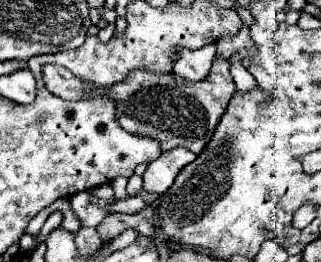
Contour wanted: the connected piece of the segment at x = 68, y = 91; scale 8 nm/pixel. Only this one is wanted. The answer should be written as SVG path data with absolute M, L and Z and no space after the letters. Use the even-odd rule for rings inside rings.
M56 64L44 66L44 82L48 90L52 90L56 96L64 100L80 100L96 94L92 84L80 82L74 74L70 74L70 70L64 70Z

